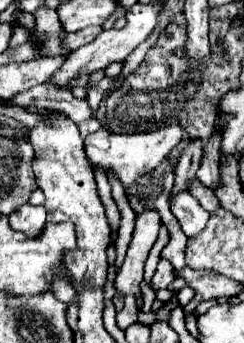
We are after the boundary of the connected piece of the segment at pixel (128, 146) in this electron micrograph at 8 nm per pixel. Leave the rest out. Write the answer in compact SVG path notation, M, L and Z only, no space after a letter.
M178 125L162 127L150 133L134 133L134 135L116 135L116 133L108 133L106 129L98 129L96 133L84 139L84 147L86 147L86 157L94 169L100 167L104 169L106 175L114 173L124 187L130 187L132 183L136 183L136 179L148 175L154 167L158 167L182 137L184 137L184 129Z

